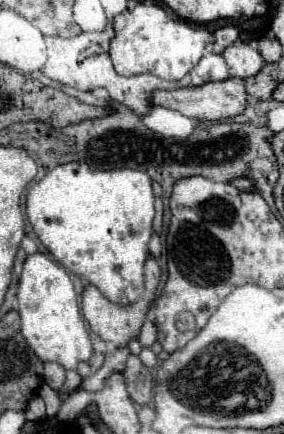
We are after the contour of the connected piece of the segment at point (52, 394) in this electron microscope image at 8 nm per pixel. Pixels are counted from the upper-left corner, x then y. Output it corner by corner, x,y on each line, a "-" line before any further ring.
43,384
43,388
39,388
39,396
45,400
45,406
47,406
47,416
53,418
59,408
61,408
61,398
55,390
51,390
47,384

